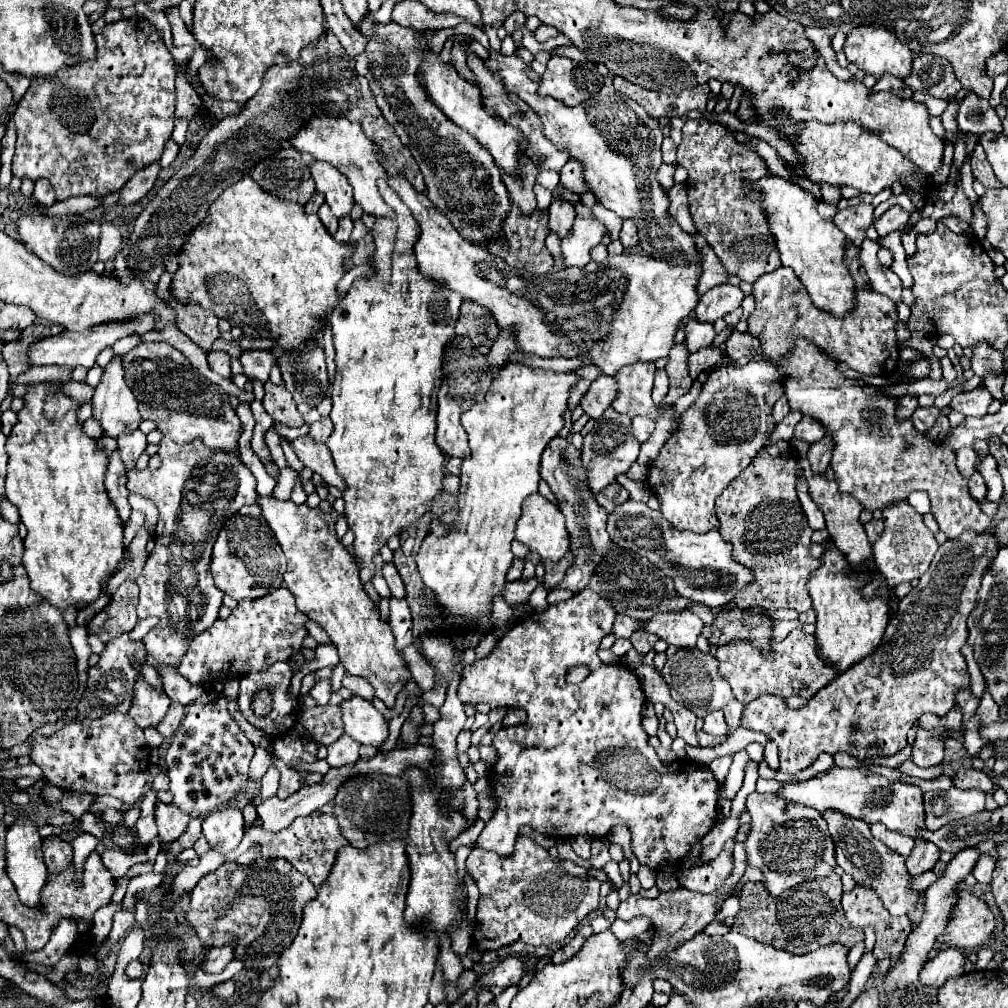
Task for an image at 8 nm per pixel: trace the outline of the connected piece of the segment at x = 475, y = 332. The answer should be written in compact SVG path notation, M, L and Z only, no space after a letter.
M463 301L461 315L457 321L457 337L469 337L473 349L485 355L499 337L499 327L495 319L491 319L491 315L483 311L483 307L471 301Z

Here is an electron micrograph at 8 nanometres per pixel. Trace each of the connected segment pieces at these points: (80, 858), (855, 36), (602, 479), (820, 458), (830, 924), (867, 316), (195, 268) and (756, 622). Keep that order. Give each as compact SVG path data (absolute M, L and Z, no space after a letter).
M81 833L81 835L77 835L77 837L73 839L71 845L73 845L73 853L75 853L75 857L73 857L73 865L75 865L75 877L73 877L73 881L75 881L75 883L81 883L85 859L89 857L91 851L95 851L97 843L99 843L99 841L97 841L93 835L89 835L89 833Z
M857 27L857 29L849 31L843 51L847 55L847 61L859 65L865 73L875 75L877 79L883 73L891 73L895 77L905 79L911 73L911 59L913 59L911 49L905 43L901 43L897 39L897 35L887 31L885 27Z
M607 409L595 421L595 427L591 429L591 433L585 437L585 447L581 451L583 465L589 471L589 487L591 487L591 491L597 493L603 487L607 487L609 483L613 483L619 473L627 473L629 467L637 461L639 449L641 449L641 443L633 437L631 419L627 415L619 415L619 413L611 411L611 409Z
M825 435L821 441L813 443L807 453L807 459L815 473L823 473L831 461L831 437Z
M833 873L823 879L799 883L793 889L783 891L779 897L773 897L763 885L747 883L739 899L741 909L735 915L731 929L791 955L805 955L831 943L853 947L863 941L863 931L847 923L841 907L841 891L841 877L835 877Z
M789 267L775 269L767 275L763 275L759 281L753 283L753 297L755 297L755 311L749 315L749 333L761 341L763 353L769 359L777 359L781 355L791 355L791 347L795 347L795 339L803 337L811 341L815 347L821 347L821 351L837 361L847 363L851 369L865 373L865 375L891 375L897 369L899 363L899 345L895 337L893 325L899 321L897 319L897 309L893 301L885 295L879 295L871 287L865 289L855 289L855 311L849 311L843 317L827 315L827 311L819 311L813 303L811 297L807 295L805 287L801 281L795 277L795 273Z
M249 175L241 177L237 183L233 183L231 187L227 187L219 197L217 201L211 203L203 223L199 223L197 227L191 229L185 245L181 247L179 255L177 255L177 263L179 263L179 269L177 273L173 275L171 279L171 295L177 299L177 301L195 301L199 303L203 309L211 309L215 311L215 315L219 319L227 319L233 327L239 327L245 335L253 335L253 337L271 337L277 341L277 345L271 349L273 353L279 349L281 353L283 351L291 351L291 349L301 349L309 339L315 339L319 335L319 329L323 327L323 321L327 317L327 313L331 313L335 309L335 305L339 303L339 297L337 297L337 283L339 279L345 275L345 269L343 269L343 259L349 257L353 253L353 245L343 245L343 243L337 243L333 239L333 235L329 235L329 231L325 229L325 225L321 223L321 219L317 215L307 215L303 211L303 205L297 205L297 203L287 203L287 201L279 201L275 199L273 195L265 193Z
M725 607L725 611L719 611L715 615L715 623L711 627L703 627L703 637L711 639L711 633L715 629L721 629L723 635L719 639L719 645L729 643L737 637L751 639L757 647L769 647L771 641L771 619L759 615L755 609L737 609L737 607Z

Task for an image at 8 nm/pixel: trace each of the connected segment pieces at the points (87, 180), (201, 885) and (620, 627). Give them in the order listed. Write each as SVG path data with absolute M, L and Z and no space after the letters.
M141 15L131 17L131 19L121 19L119 23L111 23L99 35L95 35L95 43L97 43L97 57L91 63L79 63L75 67L67 67L67 71L61 71L59 75L55 75L55 79L31 79L31 87L27 89L21 103L17 103L17 111L13 115L15 127L17 127L17 149L15 149L15 157L13 157L13 175L21 177L21 179L29 177L31 181L37 181L41 177L49 179L57 193L57 201L77 197L77 195L93 195L93 197L101 199L109 193L119 191L131 179L131 175L135 171L161 159L163 145L171 137L171 131L173 131L173 111L175 111L175 103L177 103L175 77L179 73L179 67L177 67L175 57L165 47L163 35L155 29L155 25Z
M257 859L255 871L251 873L239 865L223 863L217 871L205 875L191 891L187 919L197 937L207 945L223 945L233 939L235 933L239 937L235 957L243 961L247 971L263 973L291 947L301 925L303 907L315 897L315 885L285 859Z
M617 615L613 633L615 633L615 637L627 637L627 639L629 639L629 637L631 637L635 631L639 631L643 625L645 625L645 621L641 621L641 619L631 619L631 617L627 617L627 615Z

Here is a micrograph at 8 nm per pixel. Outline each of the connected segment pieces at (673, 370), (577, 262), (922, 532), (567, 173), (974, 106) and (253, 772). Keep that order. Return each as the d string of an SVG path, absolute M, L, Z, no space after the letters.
M675 345L671 349L669 363L665 367L665 371L669 375L669 393L661 401L661 407L673 407L675 401L681 395L685 395L693 385L693 379L689 375L689 367L687 367L687 355L689 355L689 351L685 345Z
M595 217L575 219L569 235L561 239L565 263L575 267L585 267L591 261L589 249L599 245L605 235L609 235L609 229L599 219Z
M905 499L899 503L891 503L891 507L887 507L887 511L883 511L883 521L885 521L885 531L875 541L875 547L873 547L875 563L877 563L879 571L885 575L885 579L891 587L895 587L903 581L919 579L929 569L933 555L939 549L935 535L923 523L923 515L917 513Z
M569 159L569 163L563 167L561 183L565 183L577 195L581 195L587 189L587 183L583 179L583 167L579 167L577 159Z
M969 93L963 99L959 107L957 123L959 123L959 129L965 133L975 133L975 135L983 135L985 131L1003 133L1003 125L995 109L985 99L975 97L973 93Z
M255 747L255 755L253 755L253 761L251 761L251 767L249 767L249 777L253 781L259 781L269 767L271 767L269 751L265 747Z

